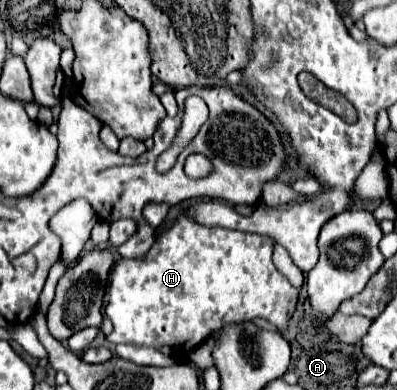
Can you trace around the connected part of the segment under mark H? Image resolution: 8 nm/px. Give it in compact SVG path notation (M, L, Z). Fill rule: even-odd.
M179 213L157 237L143 259L117 261L111 273L109 299L105 305L105 315L113 321L113 333L107 339L115 345L149 345L169 353L175 361L185 361L187 355L197 345L201 345L201 341L205 341L223 325L243 323L249 317L261 317L285 329L295 311L299 291L273 265L273 245L275 241L269 235L231 231L225 227L207 227L193 221L185 213Z

